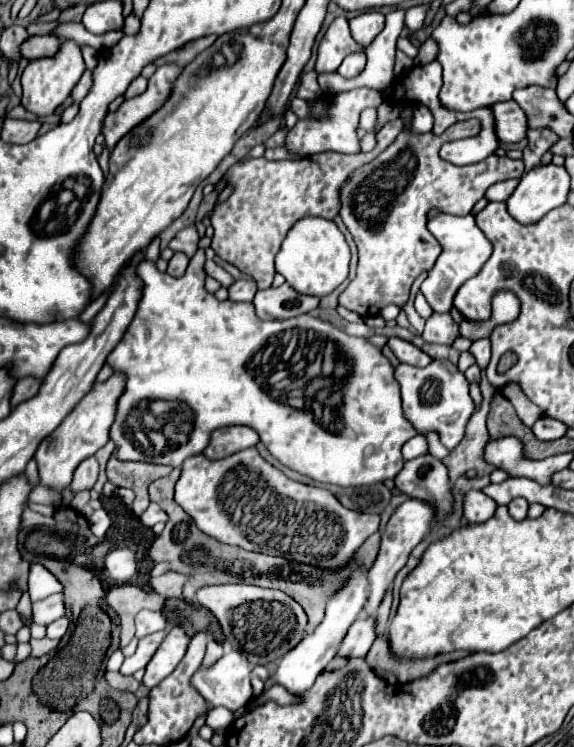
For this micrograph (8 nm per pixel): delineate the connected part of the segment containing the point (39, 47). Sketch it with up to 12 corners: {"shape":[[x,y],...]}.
{"shape":[[53,35],[31,37],[21,45],[27,59],[53,57],[59,39]]}

